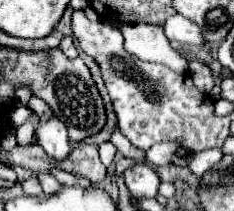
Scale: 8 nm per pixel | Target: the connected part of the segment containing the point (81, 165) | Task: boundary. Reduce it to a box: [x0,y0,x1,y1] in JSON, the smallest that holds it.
[58,143,106,181]

